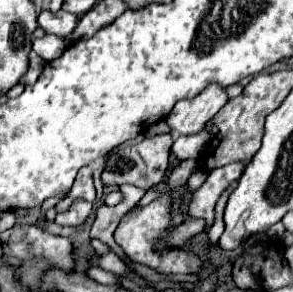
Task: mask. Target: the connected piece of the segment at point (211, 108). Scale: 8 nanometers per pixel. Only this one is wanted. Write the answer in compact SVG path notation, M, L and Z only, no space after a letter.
M210 85L194 99L178 101L166 123L176 135L192 135L206 127L206 123L228 103L226 89L222 85Z

